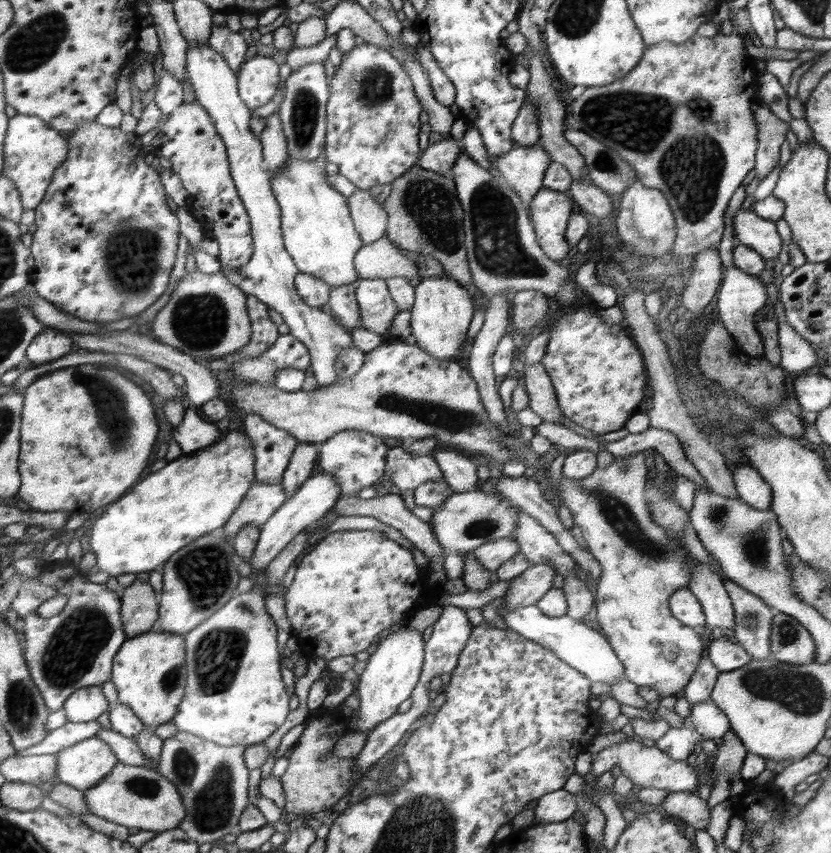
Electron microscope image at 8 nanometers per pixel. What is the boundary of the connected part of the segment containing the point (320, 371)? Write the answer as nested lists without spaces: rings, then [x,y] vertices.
[[[208,43],[192,45],[187,50],[186,59],[187,75],[196,101],[208,109],[217,132],[228,149],[233,181],[252,221],[253,257],[248,265],[236,269],[237,272],[228,272],[226,276],[230,276],[230,280],[234,280],[234,284],[238,284],[238,288],[244,290],[248,296],[252,295],[260,303],[267,304],[282,315],[290,334],[308,347],[310,368],[319,387],[330,387],[330,382],[339,377],[335,369],[337,356],[341,350],[353,347],[353,336],[330,314],[306,304],[297,294],[294,280],[300,272],[284,247],[280,207],[270,186],[271,174],[263,164],[260,139],[250,130],[252,110],[244,104],[237,91],[237,73]]]

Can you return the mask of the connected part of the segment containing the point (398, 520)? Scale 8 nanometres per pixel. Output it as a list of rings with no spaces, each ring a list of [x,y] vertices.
[[[388,493],[384,496],[374,497],[372,499],[361,499],[357,495],[343,495],[341,499],[337,500],[334,507],[334,512],[339,516],[374,516],[380,522],[396,528],[401,534],[410,541],[415,548],[420,549],[426,558],[429,558],[431,567],[428,571],[428,583],[432,588],[437,584],[442,584],[447,581],[446,573],[444,571],[444,558],[448,552],[442,548],[438,540],[434,538],[432,526],[430,522],[425,522],[419,517],[416,517],[405,505],[400,494]]]

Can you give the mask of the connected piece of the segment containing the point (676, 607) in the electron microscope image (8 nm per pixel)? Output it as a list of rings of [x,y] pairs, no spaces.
[[[678,589],[668,599],[668,606],[672,616],[683,624],[695,629],[704,625],[705,616],[699,600],[690,592],[690,589]]]

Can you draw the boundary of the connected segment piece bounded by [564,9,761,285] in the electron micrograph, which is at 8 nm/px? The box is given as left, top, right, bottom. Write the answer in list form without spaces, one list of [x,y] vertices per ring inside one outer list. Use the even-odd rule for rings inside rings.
[[[738,9],[737,13],[735,14],[735,20],[732,20],[734,22],[734,30],[732,33],[729,34],[723,34],[721,32],[718,32],[716,35],[712,37],[702,37],[698,34],[695,34],[692,36],[690,39],[686,40],[686,42],[682,42],[681,44],[674,44],[673,42],[670,42],[669,40],[659,42],[658,44],[646,46],[645,48],[645,55],[644,58],[641,59],[641,62],[637,64],[636,67],[634,67],[634,70],[632,70],[632,74],[630,76],[624,76],[622,80],[616,80],[614,84],[610,84],[610,86],[594,86],[594,87],[586,87],[582,89],[582,94],[578,94],[578,96],[575,96],[575,99],[571,102],[571,105],[569,106],[569,110],[567,115],[565,116],[565,121],[564,124],[567,127],[570,127],[571,129],[576,129],[582,132],[585,132],[588,134],[588,136],[591,136],[594,140],[597,140],[598,142],[601,142],[604,144],[604,146],[607,146],[608,148],[611,148],[612,150],[615,150],[621,157],[624,162],[627,162],[634,170],[635,173],[637,174],[637,178],[639,181],[645,185],[648,188],[653,188],[653,189],[658,189],[662,194],[667,198],[668,204],[670,205],[670,208],[672,209],[674,220],[675,220],[675,229],[677,230],[677,233],[675,234],[675,241],[673,242],[672,245],[672,253],[674,253],[674,264],[670,264],[670,262],[664,262],[662,258],[656,258],[654,260],[650,260],[649,264],[647,266],[644,266],[642,268],[642,274],[640,274],[640,284],[648,284],[650,285],[650,282],[654,282],[654,280],[665,280],[669,276],[676,276],[676,274],[680,274],[679,271],[679,264],[680,260],[684,258],[684,256],[692,256],[695,258],[695,256],[703,251],[706,251],[708,249],[712,249],[712,247],[718,247],[718,245],[721,243],[722,237],[723,237],[723,232],[725,229],[725,216],[726,214],[730,199],[732,198],[732,195],[734,194],[735,190],[738,190],[741,187],[742,180],[748,176],[748,172],[755,168],[755,154],[757,151],[757,126],[755,123],[755,118],[753,115],[753,104],[757,103],[758,101],[761,100],[761,96],[759,95],[758,89],[759,89],[759,83],[760,83],[760,77],[755,74],[754,76],[750,76],[750,74],[744,74],[746,72],[746,60],[744,60],[744,52],[746,52],[746,47],[744,43],[744,38],[746,36],[750,39],[750,37],[747,35],[748,30],[750,30],[751,22],[748,16],[748,11],[744,9]]]

